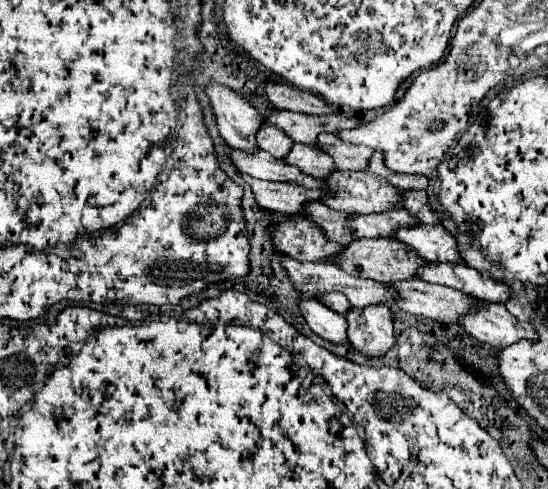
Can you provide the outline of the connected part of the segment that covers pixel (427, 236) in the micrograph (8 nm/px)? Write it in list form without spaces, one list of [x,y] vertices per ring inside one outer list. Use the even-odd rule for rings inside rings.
[[[420,224],[416,228],[402,228],[402,232],[396,234],[396,240],[412,244],[412,248],[416,248],[416,252],[420,252],[420,256],[424,256],[428,262],[466,264],[458,252],[456,238],[448,234],[444,226]]]

